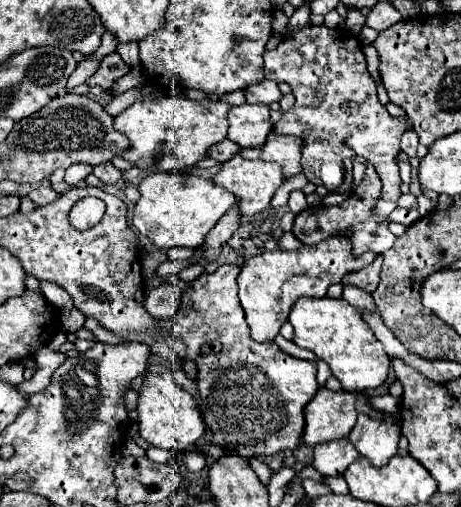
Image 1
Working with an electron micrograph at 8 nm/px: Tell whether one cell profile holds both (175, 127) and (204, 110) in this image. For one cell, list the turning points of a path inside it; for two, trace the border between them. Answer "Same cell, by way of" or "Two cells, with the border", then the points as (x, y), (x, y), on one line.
Same cell, by way of (175, 126), (191, 115)

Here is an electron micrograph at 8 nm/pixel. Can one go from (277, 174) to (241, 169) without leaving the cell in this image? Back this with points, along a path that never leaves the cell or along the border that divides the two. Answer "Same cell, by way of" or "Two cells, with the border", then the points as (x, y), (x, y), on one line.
Same cell, by way of (271, 172)

